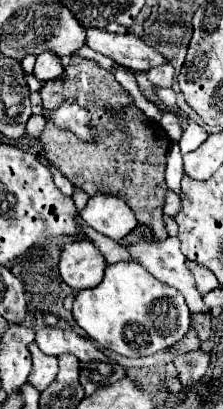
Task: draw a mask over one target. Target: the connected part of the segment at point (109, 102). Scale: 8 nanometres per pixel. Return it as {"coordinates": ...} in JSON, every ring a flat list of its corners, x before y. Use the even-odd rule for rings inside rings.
{"coordinates":[[72,58,72,62,64,68,64,82,48,82,42,88,44,108,56,108,62,98,72,98,80,106,92,112,92,126,98,130,96,142,60,142,60,134,56,134,54,124,46,124,40,142,46,154,46,160,62,170,70,178,70,182,90,196,96,192,120,194,124,202,132,208,140,224,146,224,154,230,158,240,164,240,166,228,162,222,162,206,164,194,168,190,164,182,166,154,170,148,170,138,162,130,160,124,146,118,142,110,136,108,132,96,116,82,112,72,104,70,92,60],[98,152,98,156,92,156]]}

